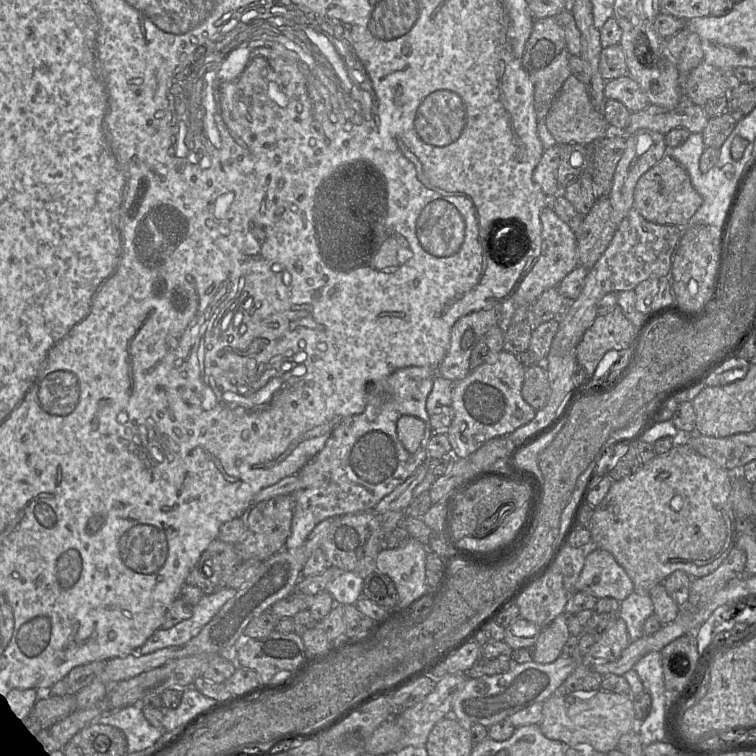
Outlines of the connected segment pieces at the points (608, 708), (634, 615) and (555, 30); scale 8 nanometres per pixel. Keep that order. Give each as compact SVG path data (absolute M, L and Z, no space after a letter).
M563 684L557 693L543 703L543 718L539 726L548 739L568 746L588 744L596 751L608 754L617 749L623 735L636 731L637 724L632 693L621 695L602 689L597 692L568 692Z
M634 591L620 602L618 616L625 621L631 642L638 640L644 635L644 622L652 614L653 603L647 593Z
M550 16L535 20L531 35L525 45L522 66L534 85L534 109L538 121L546 119L555 97L571 75L570 56L564 31L557 23L556 17Z

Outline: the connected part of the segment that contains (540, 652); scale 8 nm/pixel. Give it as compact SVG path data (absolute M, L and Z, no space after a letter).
M565 613L557 616L542 629L535 644L533 662L549 664L561 656L563 646L570 637Z

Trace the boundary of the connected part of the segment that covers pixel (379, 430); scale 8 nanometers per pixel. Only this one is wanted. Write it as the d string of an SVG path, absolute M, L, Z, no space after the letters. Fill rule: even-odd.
M411 366L399 369L368 386L364 412L348 417L339 423L333 429L322 450L297 473L298 487L290 494L293 498L291 531L284 549L296 549L303 546L314 527L326 518L373 511L385 496L402 484L426 461L426 446L432 436L426 403L436 375L439 375L437 369L432 367ZM403 415L418 417L425 423L424 436L415 453L409 453L397 435L397 421Z

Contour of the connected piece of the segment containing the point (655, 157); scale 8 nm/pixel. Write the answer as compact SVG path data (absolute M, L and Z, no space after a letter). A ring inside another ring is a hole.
M648 129L638 130L626 138L626 149L614 172L609 200L612 209L612 220L618 228L627 217L634 204L634 190L639 178L655 166L665 156L667 145L665 135Z

